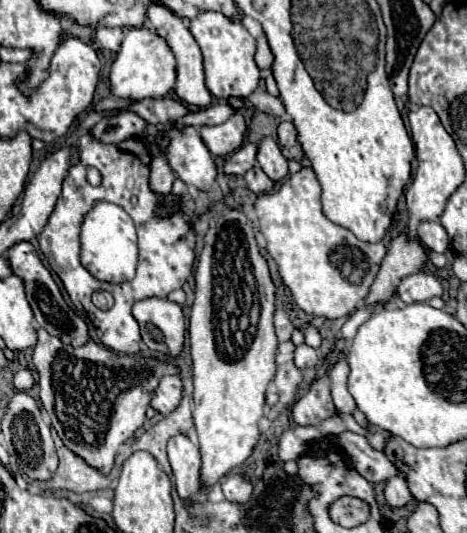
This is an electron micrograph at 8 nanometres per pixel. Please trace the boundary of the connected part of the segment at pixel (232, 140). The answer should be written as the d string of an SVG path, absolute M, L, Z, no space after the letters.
M237 111L233 113L233 117L229 117L229 121L215 125L215 127L201 127L199 135L205 141L207 149L217 155L217 157L225 157L233 151L237 151L243 143L243 135L245 135L245 119L243 115Z

